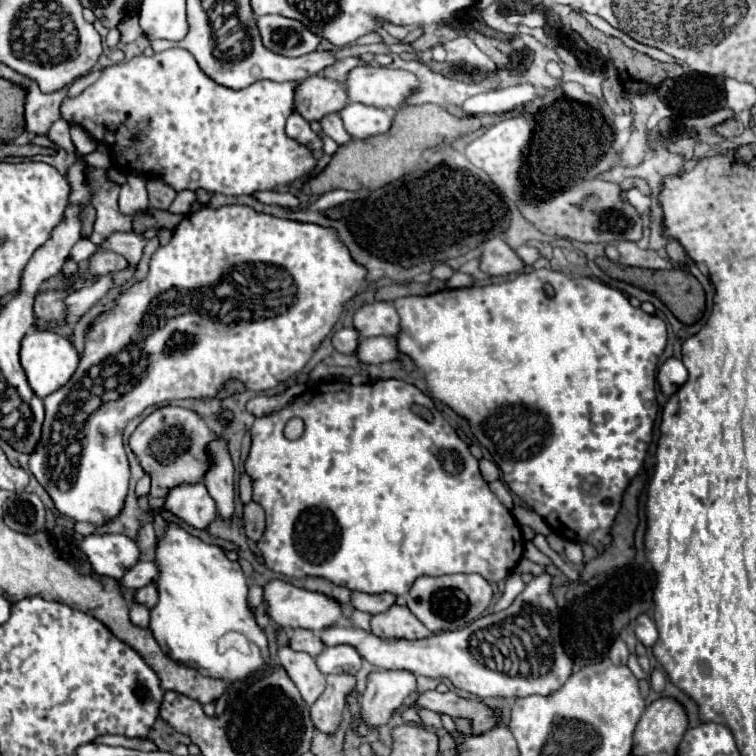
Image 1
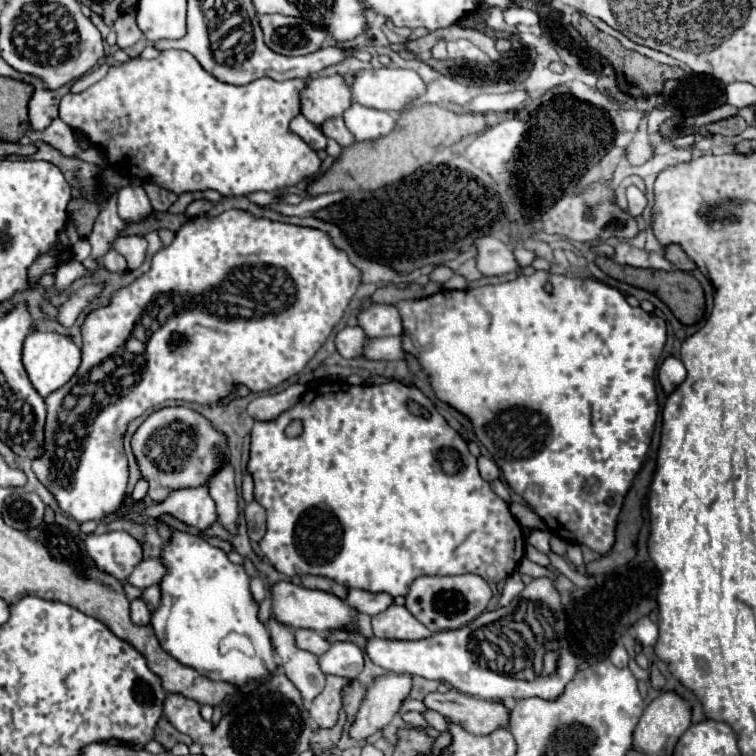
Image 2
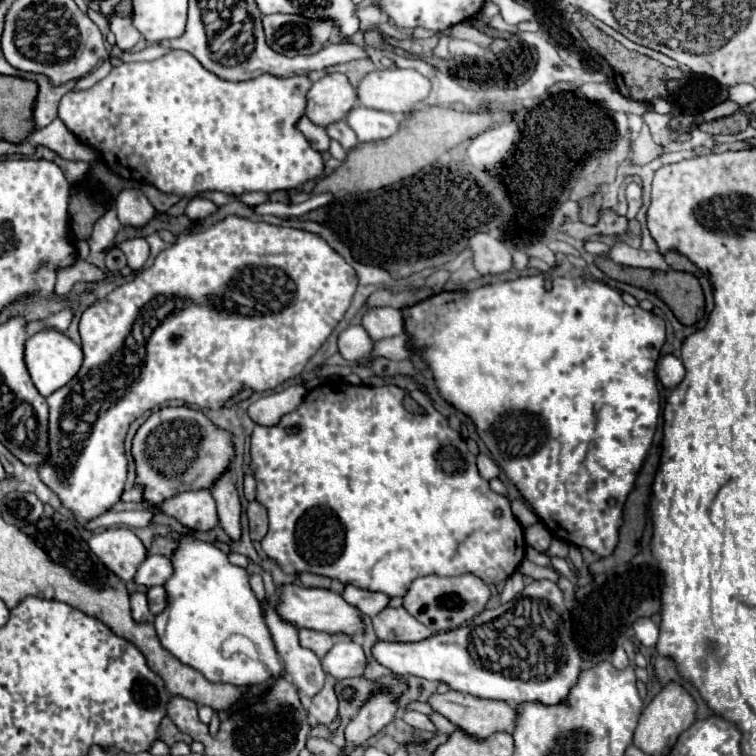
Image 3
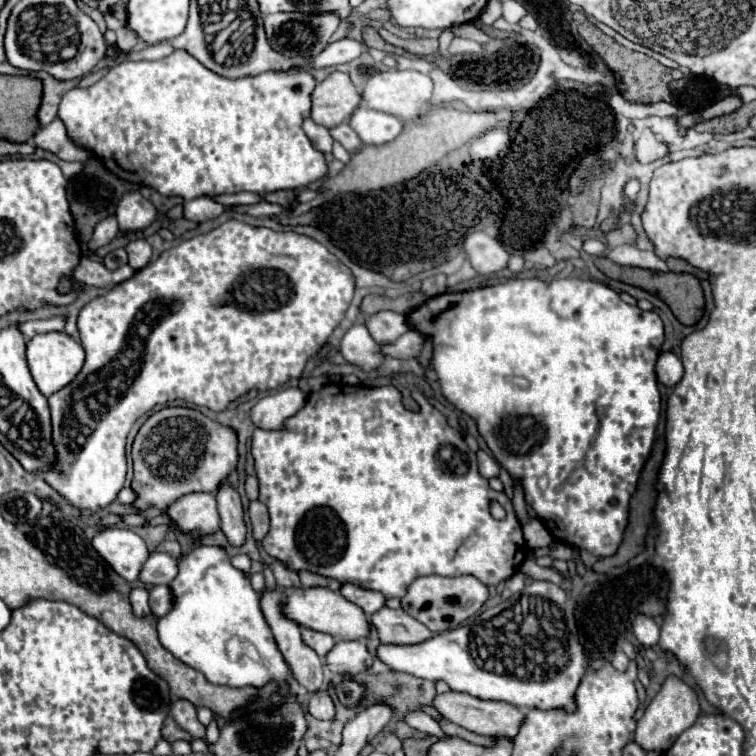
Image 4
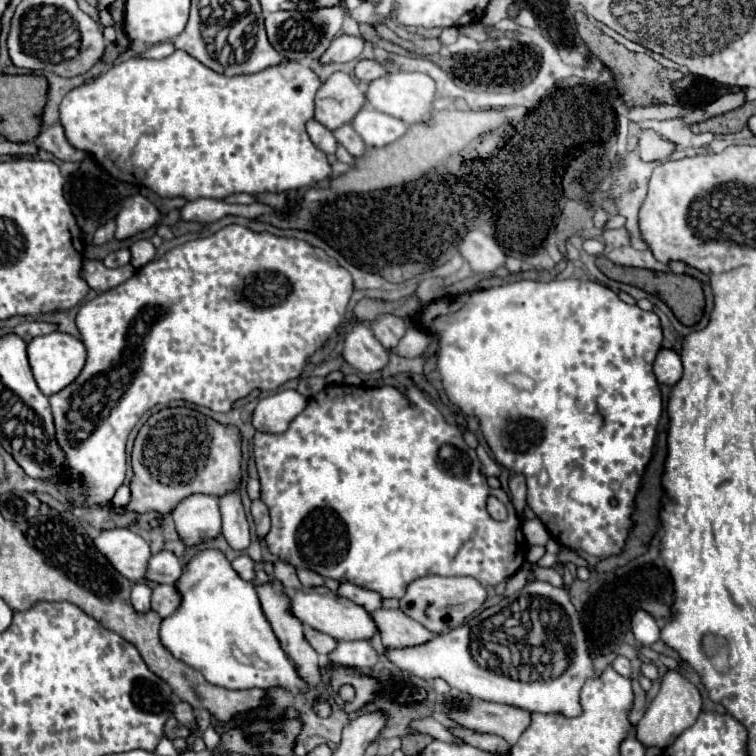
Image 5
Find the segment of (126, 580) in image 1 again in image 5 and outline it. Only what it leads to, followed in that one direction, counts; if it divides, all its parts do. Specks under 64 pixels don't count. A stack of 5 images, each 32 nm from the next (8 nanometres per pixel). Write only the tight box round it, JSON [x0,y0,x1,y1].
[148,550,182,584]

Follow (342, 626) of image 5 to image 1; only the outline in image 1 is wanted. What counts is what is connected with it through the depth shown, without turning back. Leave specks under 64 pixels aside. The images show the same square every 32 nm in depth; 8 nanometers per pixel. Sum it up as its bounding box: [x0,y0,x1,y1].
[264,580,346,632]

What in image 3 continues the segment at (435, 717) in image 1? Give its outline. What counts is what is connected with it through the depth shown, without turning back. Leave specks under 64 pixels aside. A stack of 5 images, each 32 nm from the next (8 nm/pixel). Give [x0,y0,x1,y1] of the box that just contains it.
[430,712,456,736]

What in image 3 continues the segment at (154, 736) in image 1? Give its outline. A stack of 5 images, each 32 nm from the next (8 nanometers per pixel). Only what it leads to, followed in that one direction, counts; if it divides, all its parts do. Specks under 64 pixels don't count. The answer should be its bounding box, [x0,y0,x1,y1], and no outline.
[160,716,192,746]

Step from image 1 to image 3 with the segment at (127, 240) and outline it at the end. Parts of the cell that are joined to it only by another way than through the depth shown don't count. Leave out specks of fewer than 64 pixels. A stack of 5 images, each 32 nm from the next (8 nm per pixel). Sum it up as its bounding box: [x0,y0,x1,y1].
[120,238,150,272]

